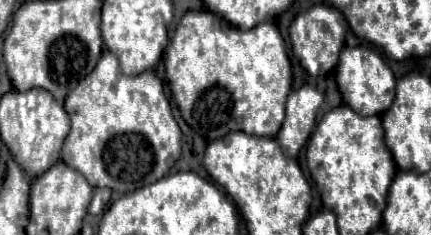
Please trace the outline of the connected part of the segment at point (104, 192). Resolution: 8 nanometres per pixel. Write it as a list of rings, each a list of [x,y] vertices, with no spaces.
[[[98,187],[98,189],[94,189],[94,197],[92,197],[92,203],[90,203],[90,207],[88,207],[88,213],[90,215],[100,215],[100,213],[104,213],[104,209],[108,207],[108,203],[110,203],[110,195],[112,195],[112,191],[108,189],[108,187]]]

